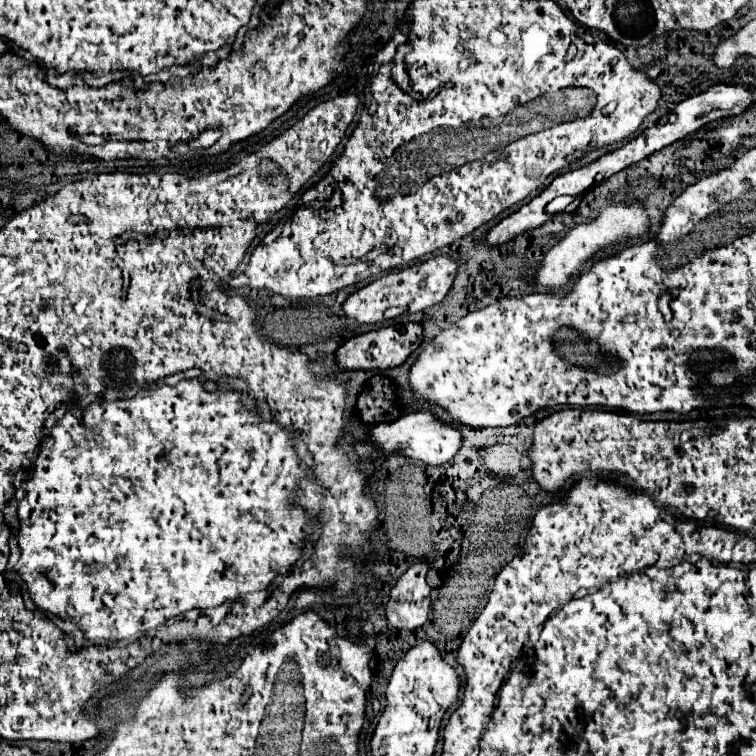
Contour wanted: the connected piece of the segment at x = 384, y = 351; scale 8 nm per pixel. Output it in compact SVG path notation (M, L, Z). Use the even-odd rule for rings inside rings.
M406 322L406 324L366 332L366 334L350 338L344 346L340 346L336 352L336 362L344 370L358 370L358 368L388 370L388 368L404 364L408 356L422 344L422 340L424 340L424 328L418 322Z

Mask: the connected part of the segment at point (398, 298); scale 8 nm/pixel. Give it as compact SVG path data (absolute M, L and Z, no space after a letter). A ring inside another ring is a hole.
M434 256L434 258L424 260L422 264L414 264L410 268L400 270L400 272L390 272L390 274L370 282L362 290L348 296L348 300L344 302L342 308L348 318L352 318L356 322L366 322L366 324L368 322L382 322L384 312L388 308L406 308L406 314L422 312L422 310L444 300L444 296L452 288L456 274L458 274L456 260L452 260L450 256Z

